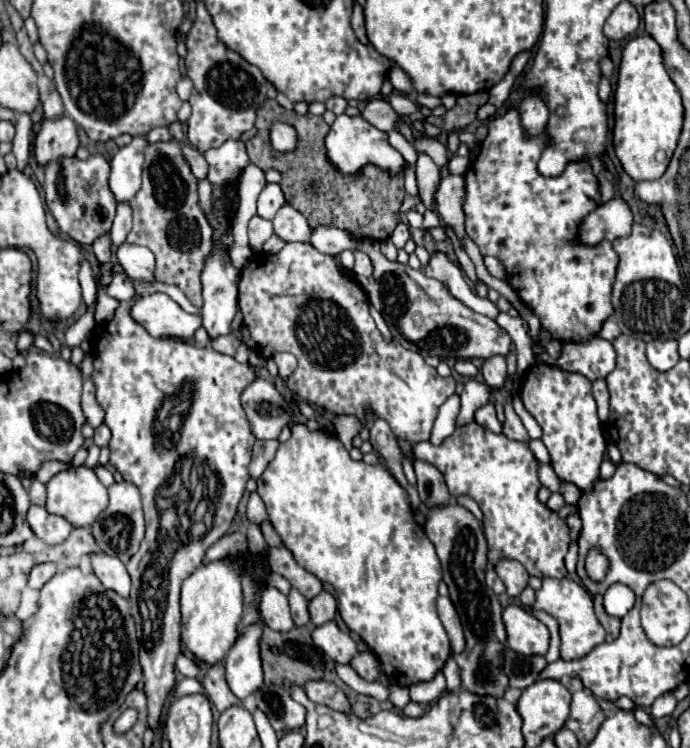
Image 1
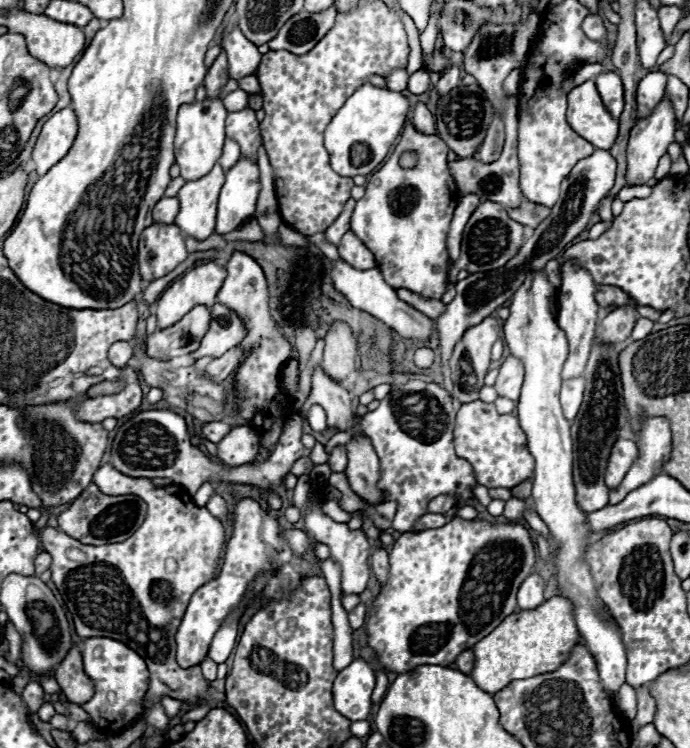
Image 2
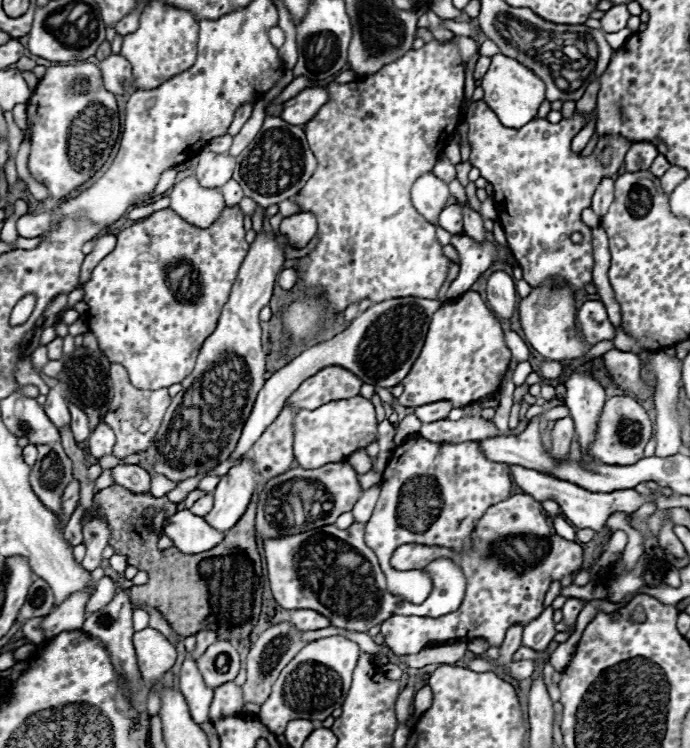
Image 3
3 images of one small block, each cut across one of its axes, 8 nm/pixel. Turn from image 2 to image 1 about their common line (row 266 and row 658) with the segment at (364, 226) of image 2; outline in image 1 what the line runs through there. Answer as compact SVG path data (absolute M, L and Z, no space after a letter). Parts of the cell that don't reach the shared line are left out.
M296 422L296 424L292 424L292 436L278 446L274 460L266 466L266 470L258 478L258 494L260 494L260 498L266 504L268 520L272 522L274 530L280 534L284 548L288 548L294 554L294 560L300 566L304 566L308 572L312 572L314 576L318 576L322 582L328 582L328 584L334 586L336 600L338 600L338 612L340 612L342 620L376 654L376 658L382 664L384 674L388 674L388 678L394 684L398 684L398 686L412 686L416 682L432 680L434 674L442 670L444 662L450 656L450 640L448 640L448 634L446 634L446 630L444 630L444 626L442 626L442 622L438 618L438 612L436 612L436 598L438 598L438 584L442 580L442 566L440 566L440 560L436 556L436 550L434 550L432 542L424 534L424 528L414 520L414 512L412 512L406 488L398 484L398 480L390 474L390 470L384 464L370 466L366 462L352 460L350 454L348 454L348 450L344 448L344 444L338 440L338 436L334 436L332 432L326 432L326 430L310 432L306 424Z

